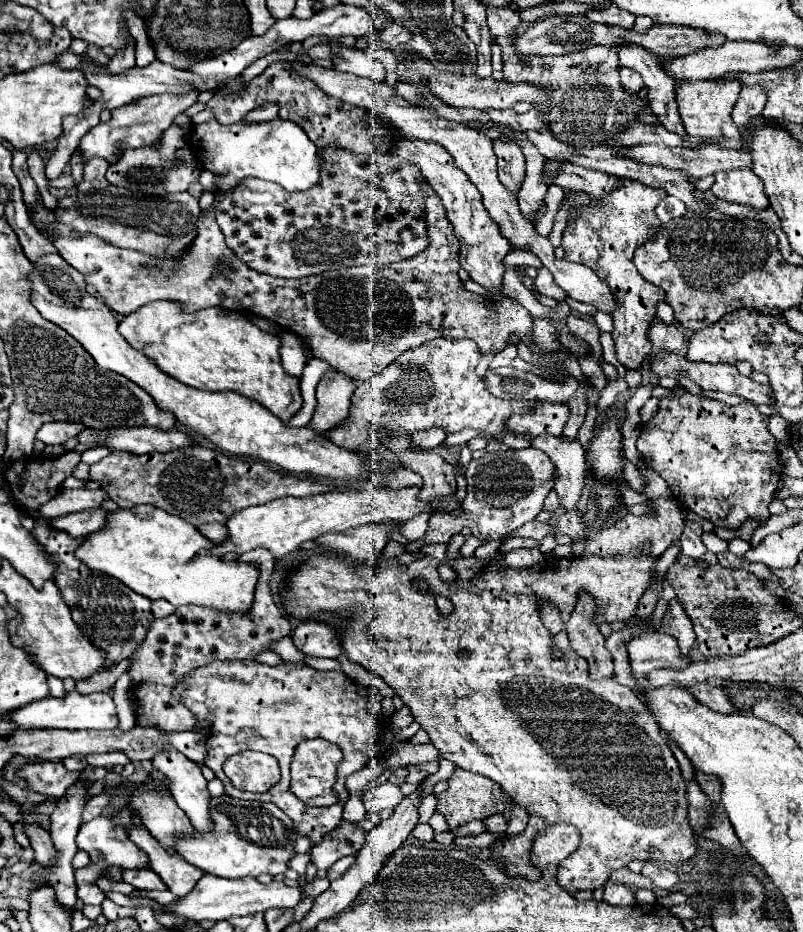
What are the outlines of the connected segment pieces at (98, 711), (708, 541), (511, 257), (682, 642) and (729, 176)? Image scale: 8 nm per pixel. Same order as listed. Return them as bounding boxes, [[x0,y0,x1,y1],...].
[[10,678,118,730],[704,534,728,554],[504,250,542,268],[658,598,696,654],[710,170,768,210]]

